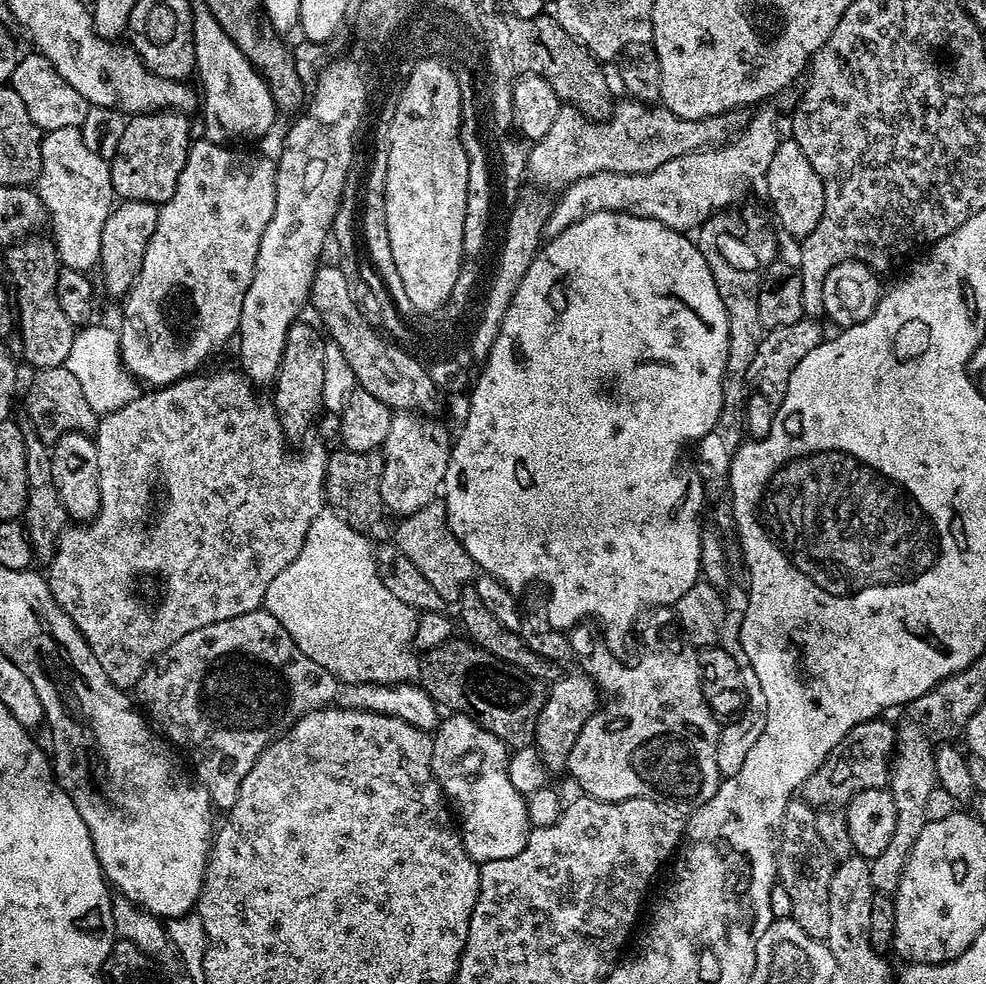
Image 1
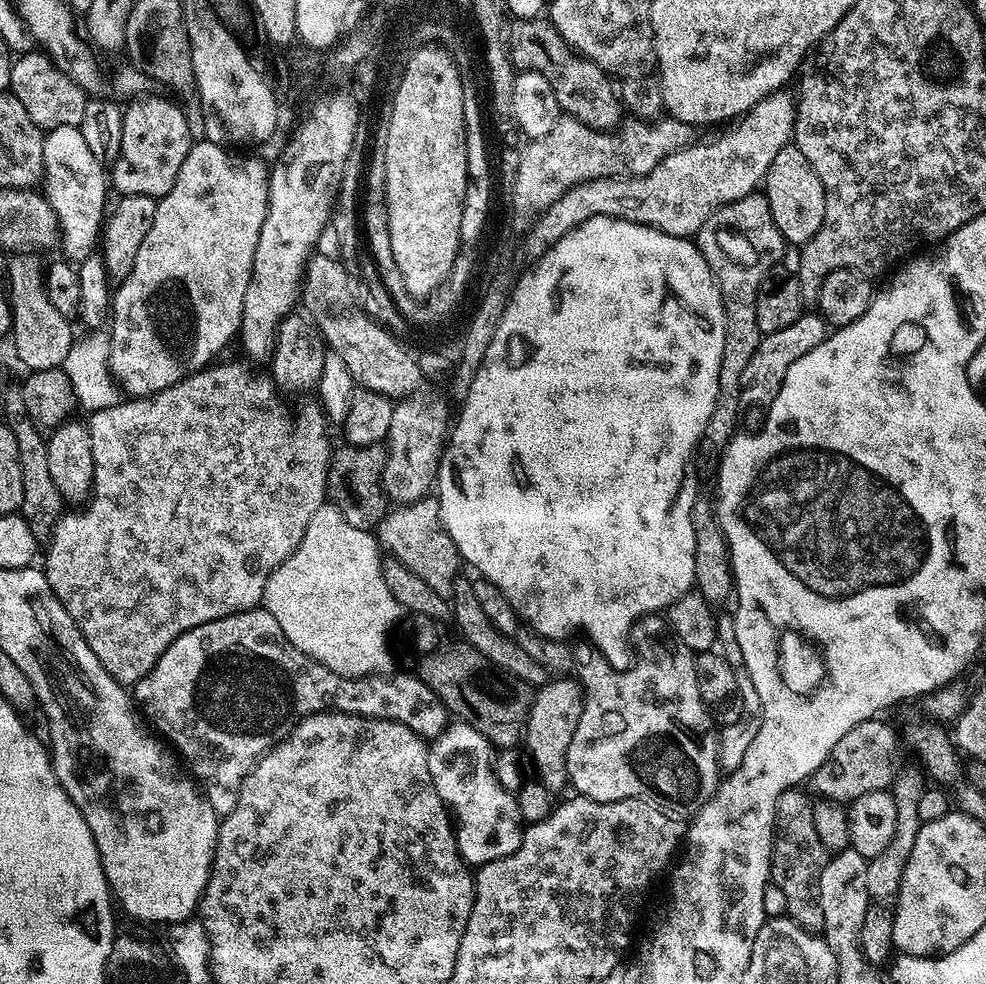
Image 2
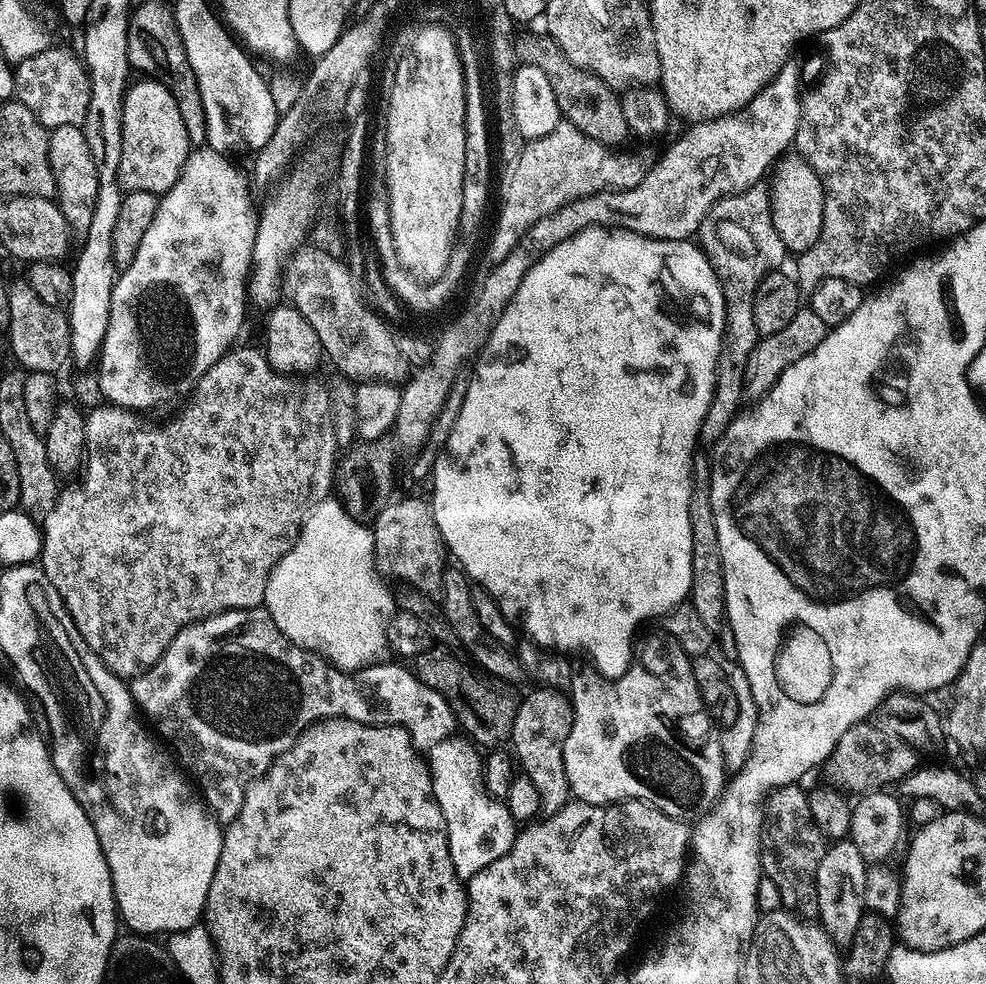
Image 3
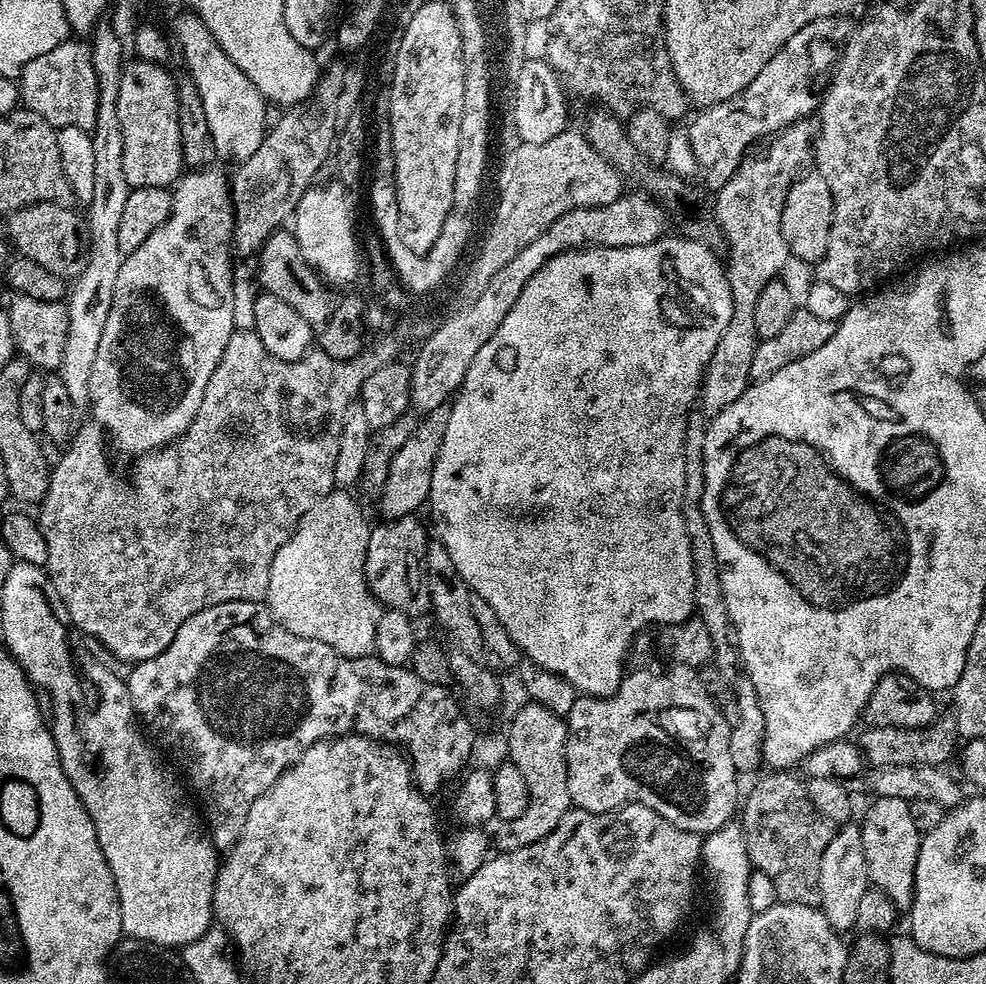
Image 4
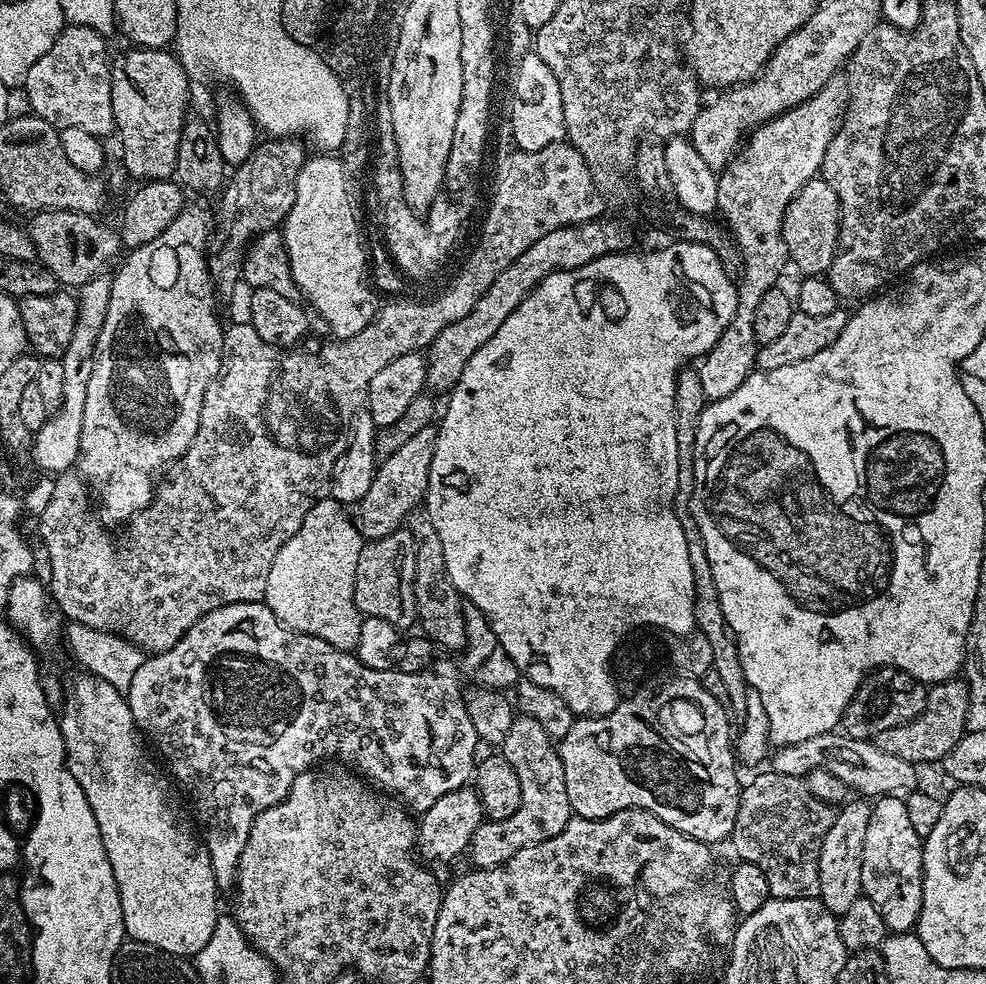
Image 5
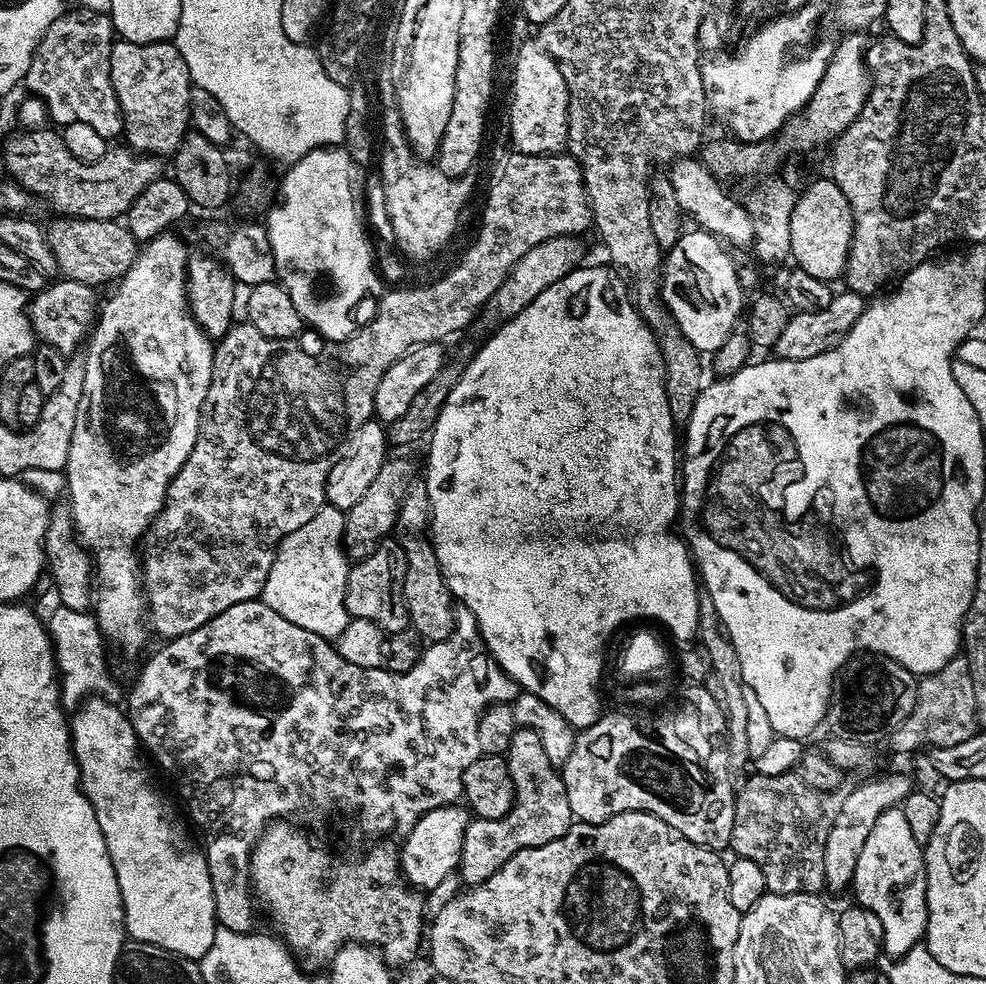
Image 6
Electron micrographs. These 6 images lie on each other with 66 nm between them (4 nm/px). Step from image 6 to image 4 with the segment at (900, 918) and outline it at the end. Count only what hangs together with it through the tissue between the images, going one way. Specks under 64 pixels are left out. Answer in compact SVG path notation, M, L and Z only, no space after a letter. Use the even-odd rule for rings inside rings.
M876 796L860 824L862 846L871 887L880 889L898 910L907 910L914 898L914 870L918 862L921 832L910 818L910 806L902 798Z

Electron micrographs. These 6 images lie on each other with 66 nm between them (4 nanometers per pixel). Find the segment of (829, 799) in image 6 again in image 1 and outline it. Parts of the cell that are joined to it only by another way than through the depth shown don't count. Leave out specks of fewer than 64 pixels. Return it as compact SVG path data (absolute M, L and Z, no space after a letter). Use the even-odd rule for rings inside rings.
M793 798L782 814L782 826L778 833L776 850L776 879L790 894L790 917L810 938L827 941L830 934L830 910L828 909L828 887L834 861L830 850L826 850L816 825L817 809L803 798Z

